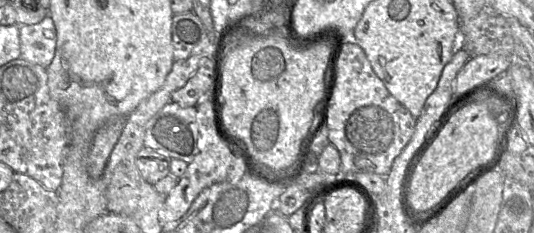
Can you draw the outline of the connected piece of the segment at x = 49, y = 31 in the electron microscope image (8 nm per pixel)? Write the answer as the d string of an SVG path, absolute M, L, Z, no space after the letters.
M46 16L40 23L19 26L20 59L39 65L47 70L52 63L57 47L54 21Z

